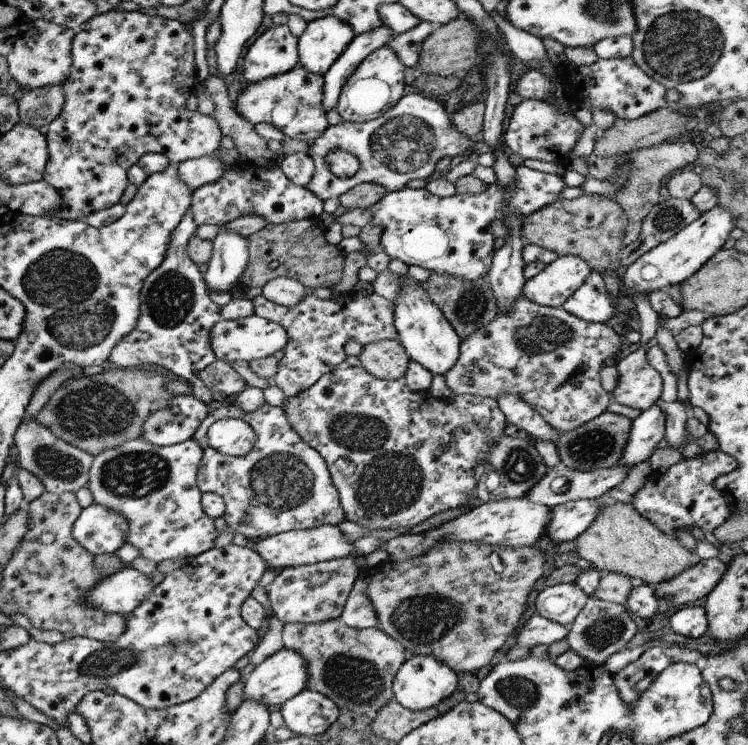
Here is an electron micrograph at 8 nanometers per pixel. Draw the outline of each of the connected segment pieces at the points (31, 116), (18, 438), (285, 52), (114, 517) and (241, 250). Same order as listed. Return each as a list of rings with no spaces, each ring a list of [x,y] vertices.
[[[60,86],[29,89],[17,97],[20,123],[36,129],[55,120],[63,108],[63,89]]]
[[[23,417],[13,435],[13,440],[13,445],[17,448],[18,467],[34,474],[41,481],[45,491],[56,495],[62,492],[75,494],[88,482],[92,456],[80,448],[55,438],[47,428],[37,424],[34,418]]]
[[[286,24],[265,30],[247,48],[243,56],[242,76],[246,82],[259,82],[263,78],[283,74],[299,62],[297,38]]]
[[[91,503],[80,510],[79,516],[71,526],[71,538],[92,555],[111,554],[125,544],[127,536],[127,520],[113,510]]]
[[[218,227],[217,234],[210,240],[212,251],[207,269],[202,274],[208,292],[229,293],[237,284],[245,270],[248,252],[246,238],[231,230]]]

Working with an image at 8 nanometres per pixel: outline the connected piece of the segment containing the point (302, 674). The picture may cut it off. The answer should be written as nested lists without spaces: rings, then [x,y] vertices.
[[[281,648],[277,652],[265,658],[260,664],[254,666],[243,684],[243,698],[255,700],[269,706],[279,706],[307,686],[307,666],[304,658],[301,658],[295,650]]]

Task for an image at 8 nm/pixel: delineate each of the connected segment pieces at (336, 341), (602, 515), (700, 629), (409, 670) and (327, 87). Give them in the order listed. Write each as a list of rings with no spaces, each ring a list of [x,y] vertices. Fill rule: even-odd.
[[[311,290],[295,304],[281,306],[265,300],[258,295],[249,300],[253,314],[276,322],[287,334],[287,344],[283,346],[283,356],[277,362],[275,386],[284,394],[284,398],[293,398],[295,394],[307,390],[322,375],[343,363],[341,352],[349,339],[365,346],[379,340],[380,337],[395,337],[397,334],[393,320],[393,304],[390,300],[372,292],[356,298],[350,293],[336,298],[316,298]]]
[[[614,500],[605,501],[595,520],[575,538],[575,552],[587,565],[609,573],[640,578],[644,584],[657,584],[671,580],[683,570],[697,564],[699,559],[686,550],[675,535],[667,536],[651,522],[639,516],[630,504]]]
[[[701,604],[679,608],[667,622],[669,631],[683,637],[697,639],[706,635],[707,621]]]
[[[425,654],[412,655],[397,668],[392,685],[392,700],[397,701],[403,708],[412,711],[425,710],[437,706],[447,698],[457,686],[457,676],[449,666]]]
[[[381,24],[369,32],[357,34],[349,42],[347,48],[337,57],[323,76],[323,110],[325,113],[334,108],[339,98],[341,87],[355,70],[355,67],[366,57],[381,46],[385,46],[393,36],[387,26]]]

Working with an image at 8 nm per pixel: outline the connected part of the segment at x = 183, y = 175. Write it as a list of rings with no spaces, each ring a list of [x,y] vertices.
[[[214,152],[203,158],[186,160],[177,164],[179,180],[191,191],[207,182],[221,178],[223,170],[225,170],[225,165],[215,156]]]

